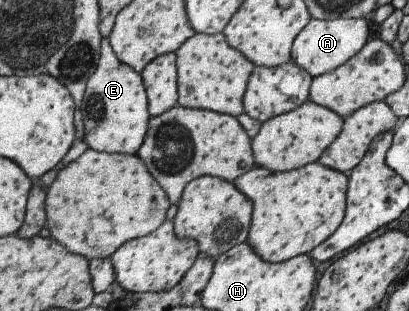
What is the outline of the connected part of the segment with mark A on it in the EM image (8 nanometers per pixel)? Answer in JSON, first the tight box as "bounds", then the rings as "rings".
{"bounds":[292,18,369,77],"rings":[[[337,18],[311,21],[303,27],[292,45],[292,59],[312,77],[319,77],[347,63],[368,41],[369,25],[365,18]]]}

